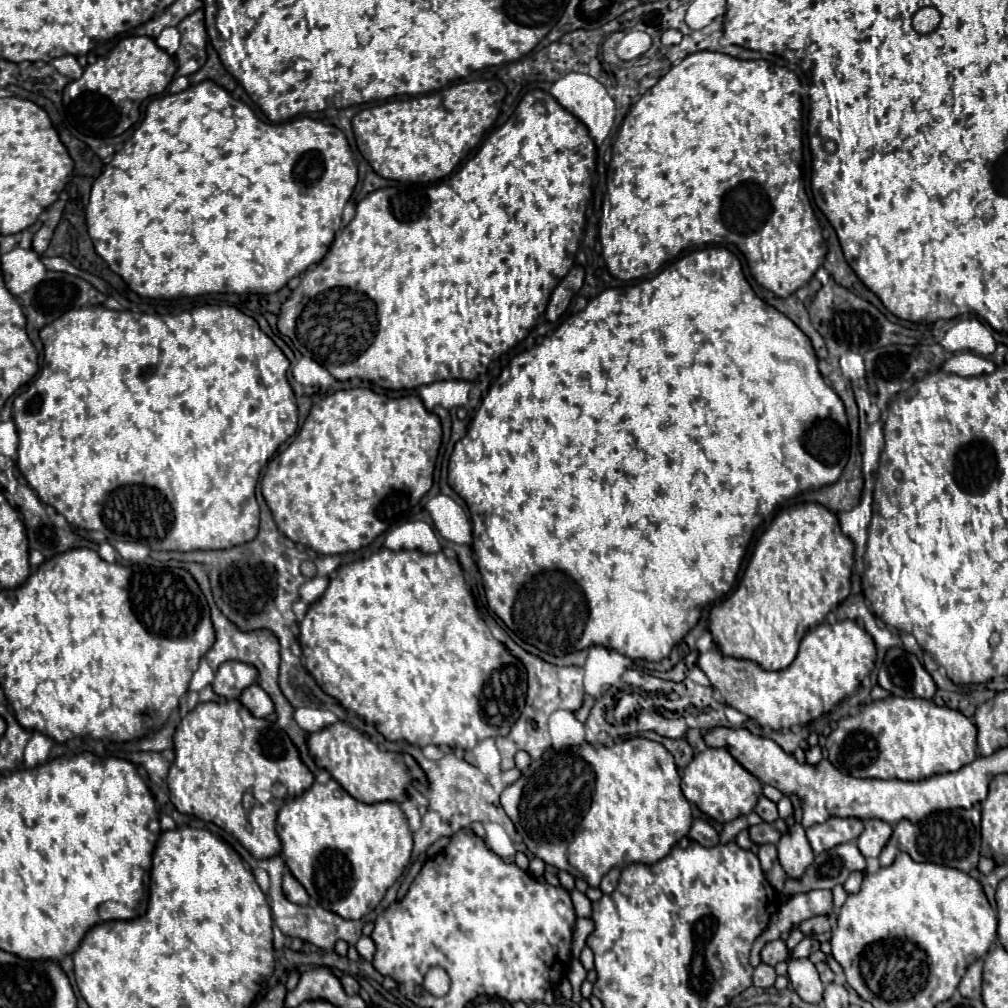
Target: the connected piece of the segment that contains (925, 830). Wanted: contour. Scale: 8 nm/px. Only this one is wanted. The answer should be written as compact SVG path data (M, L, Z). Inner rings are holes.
M956 808L956 810L944 810L934 812L920 820L918 824L912 824L908 820L900 820L894 826L894 832L884 846L880 854L880 866L890 866L898 852L908 852L912 860L916 862L934 862L958 868L962 872L970 872L976 868L980 858L980 822L978 822L978 810L976 808Z

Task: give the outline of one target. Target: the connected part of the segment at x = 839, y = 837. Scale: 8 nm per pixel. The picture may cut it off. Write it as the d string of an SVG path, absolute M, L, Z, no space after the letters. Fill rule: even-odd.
M832 816L822 824L810 826L806 836L810 840L810 846L812 846L814 854L820 854L824 850L832 850L838 844L856 840L862 830L864 830L864 824L858 818Z

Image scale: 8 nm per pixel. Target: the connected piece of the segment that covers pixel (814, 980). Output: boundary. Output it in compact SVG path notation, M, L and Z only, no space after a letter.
M808 958L788 960L788 980L790 980L794 992L804 1002L812 1002L812 1004L822 1002L824 984L820 982L814 964Z

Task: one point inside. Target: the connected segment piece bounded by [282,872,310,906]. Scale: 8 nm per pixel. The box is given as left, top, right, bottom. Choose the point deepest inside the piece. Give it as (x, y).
(294, 892)

